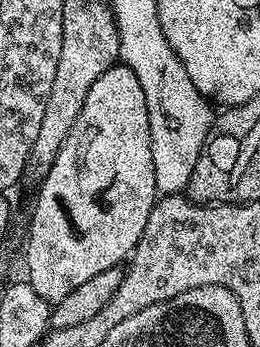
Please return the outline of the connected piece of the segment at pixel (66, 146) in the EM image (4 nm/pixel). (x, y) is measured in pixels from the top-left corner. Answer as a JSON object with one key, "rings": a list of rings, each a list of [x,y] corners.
{"rings":[[[115,63],[110,69],[103,71],[103,75],[99,75],[99,79],[95,79],[91,91],[87,91],[87,99],[83,102],[83,111],[79,111],[79,119],[75,119],[75,127],[71,127],[71,135],[67,135],[59,155],[55,155],[55,163],[51,167],[51,171],[47,171],[47,175],[41,180],[36,193],[37,202],[33,205],[33,218],[29,221],[29,238],[25,241],[25,269],[29,272],[27,274],[29,285],[35,287],[35,292],[43,295],[45,301],[59,302],[65,296],[71,295],[71,291],[75,291],[75,287],[87,283],[87,279],[92,279],[103,271],[116,269],[122,263],[128,262],[133,248],[137,246],[143,235],[143,227],[147,227],[147,219],[151,215],[153,204],[159,199],[155,187],[155,163],[151,155],[147,99],[143,99],[143,87],[139,87],[139,79],[135,79],[135,71],[131,71],[131,67]]]}

